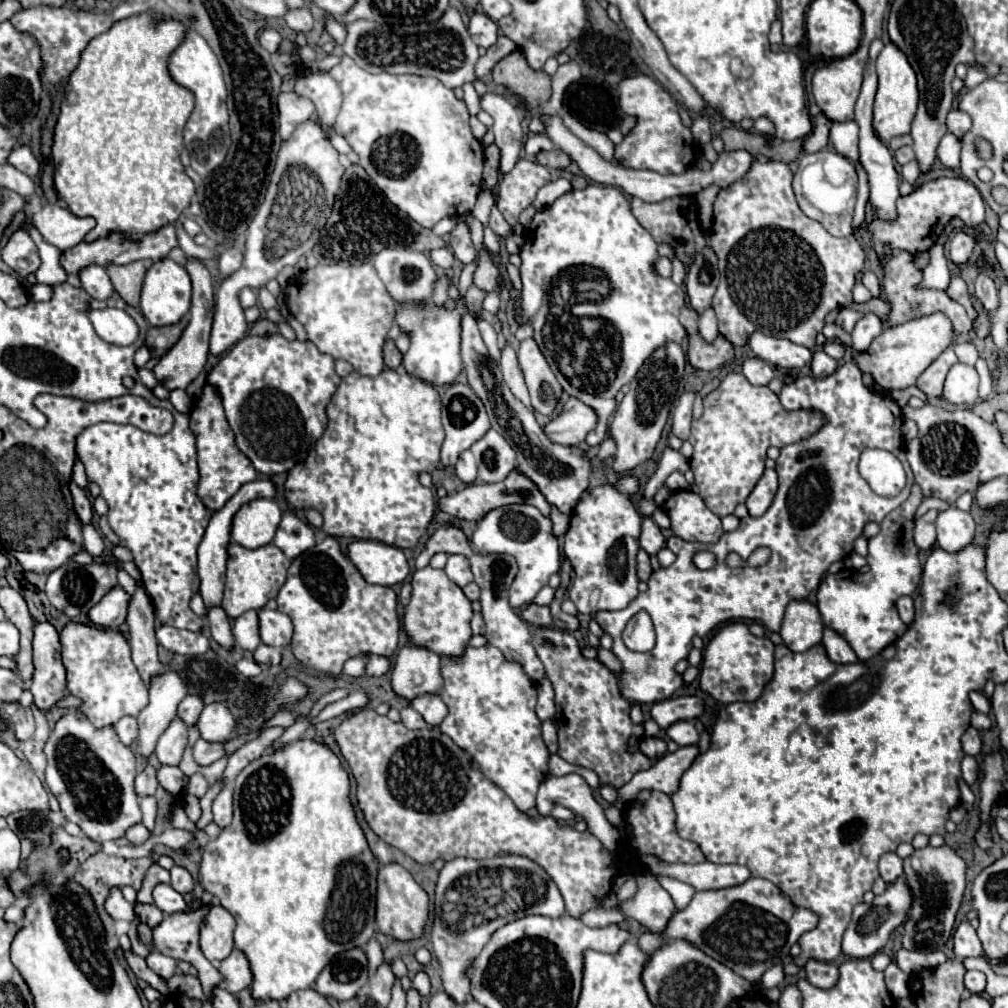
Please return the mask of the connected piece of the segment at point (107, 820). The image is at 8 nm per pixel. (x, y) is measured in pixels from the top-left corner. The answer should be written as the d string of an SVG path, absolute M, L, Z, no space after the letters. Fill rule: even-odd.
M69 710L67 714L63 714L45 748L43 748L45 756L47 756L47 786L51 790L51 794L57 798L63 816L69 822L75 822L81 826L81 830L95 842L107 842L107 840L115 840L121 838L127 828L131 828L133 824L141 822L141 810L139 810L139 798L135 794L135 786L133 780L137 776L137 764L135 764L135 754L129 746L125 746L117 732L115 726L105 726L105 728L95 728L83 712L79 710Z

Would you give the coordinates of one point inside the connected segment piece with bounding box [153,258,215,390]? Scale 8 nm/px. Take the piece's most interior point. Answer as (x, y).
(182, 364)

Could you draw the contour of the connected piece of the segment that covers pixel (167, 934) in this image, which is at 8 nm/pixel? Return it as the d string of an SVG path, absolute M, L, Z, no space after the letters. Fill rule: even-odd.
M203 904L195 910L185 910L185 912L177 912L177 914L169 914L165 916L165 920L153 930L153 938L155 938L155 948L161 954L167 954L175 960L185 960L189 964L193 964L199 970L199 980L203 986L203 994L207 998L207 1002L213 1000L213 990L223 982L223 976L219 974L219 970L203 956L201 948L199 948L199 926L203 922L203 918L207 916L207 912L211 910L211 904Z

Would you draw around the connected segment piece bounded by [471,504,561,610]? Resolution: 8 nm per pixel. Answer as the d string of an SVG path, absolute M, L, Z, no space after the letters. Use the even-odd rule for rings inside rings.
M511 504L501 506L495 510L489 510L479 522L471 536L471 542L477 550L483 550L483 554L489 552L507 552L517 558L519 574L511 586L511 606L521 610L531 604L535 594L547 586L549 576L553 572L559 572L561 568L561 550L559 542L551 532L551 520L543 518L543 514L529 504Z

